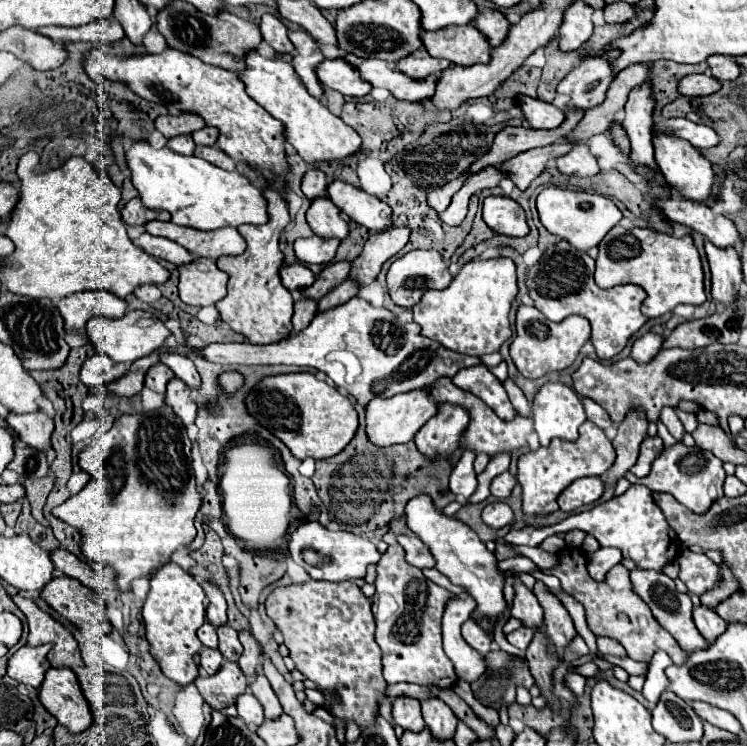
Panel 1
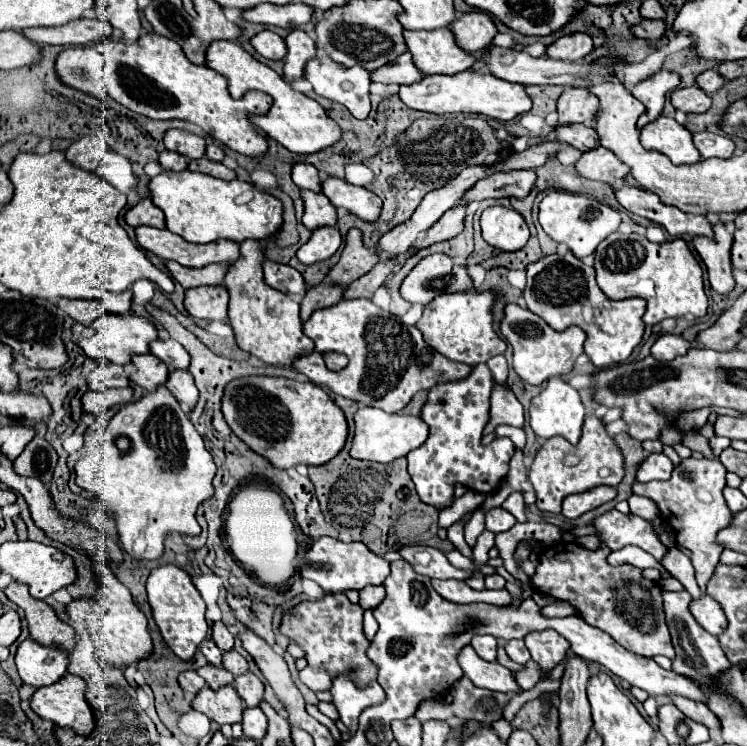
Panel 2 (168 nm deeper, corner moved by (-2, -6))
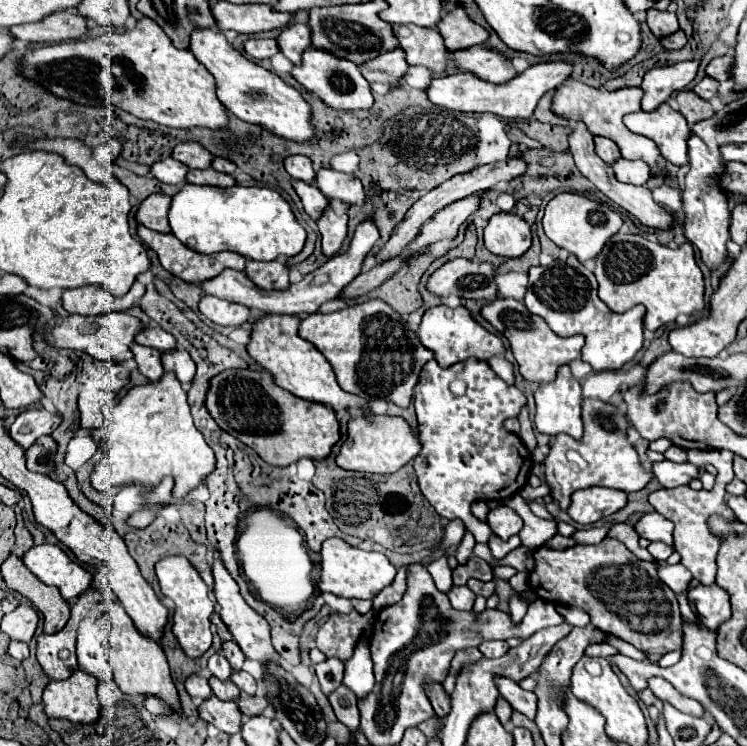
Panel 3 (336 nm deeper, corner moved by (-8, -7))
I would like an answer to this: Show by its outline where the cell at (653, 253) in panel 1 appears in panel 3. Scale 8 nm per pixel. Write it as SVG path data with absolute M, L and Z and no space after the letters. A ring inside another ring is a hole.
M618 232L598 254L594 276L598 280L598 296L612 312L620 314L636 304L646 306L644 330L650 332L674 322L678 314L690 316L704 310L704 278L688 242L672 250L644 236Z

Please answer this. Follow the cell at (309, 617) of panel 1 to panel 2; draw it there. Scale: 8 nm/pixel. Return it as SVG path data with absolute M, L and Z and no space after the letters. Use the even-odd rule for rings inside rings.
M326 593L318 601L302 601L296 607L286 609L282 615L280 633L300 645L310 667L324 669L332 679L336 679L336 675L348 675L356 687L366 687L366 683L376 681L378 667L366 655L370 639L362 629L362 613L364 609L358 603L352 603L344 593Z

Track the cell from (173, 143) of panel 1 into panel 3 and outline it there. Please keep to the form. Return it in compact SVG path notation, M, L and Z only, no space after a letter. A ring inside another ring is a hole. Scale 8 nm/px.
M164 158L164 160L150 166L150 174L156 180L164 182L164 184L180 184L180 182L184 182L186 172L188 172L188 168L182 162L172 160L172 158Z

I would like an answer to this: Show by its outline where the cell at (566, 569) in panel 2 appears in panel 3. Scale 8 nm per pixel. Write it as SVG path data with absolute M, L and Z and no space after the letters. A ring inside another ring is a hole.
M608 536L600 544L578 544L566 550L552 550L548 546L542 546L538 550L532 550L532 558L534 570L528 576L528 584L538 598L552 604L568 604L586 610L590 622L596 628L602 628L604 632L610 632L612 636L632 644L634 648L644 652L650 662L658 662L666 652L682 646L682 616L674 592L658 578L656 564L636 558L624 546L624 542Z

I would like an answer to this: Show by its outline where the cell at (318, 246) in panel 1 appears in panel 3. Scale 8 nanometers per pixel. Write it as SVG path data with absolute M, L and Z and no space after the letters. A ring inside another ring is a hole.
M328 202L328 208L318 218L318 228L322 234L322 252L326 256L334 256L346 238L348 214L336 214L332 202Z

